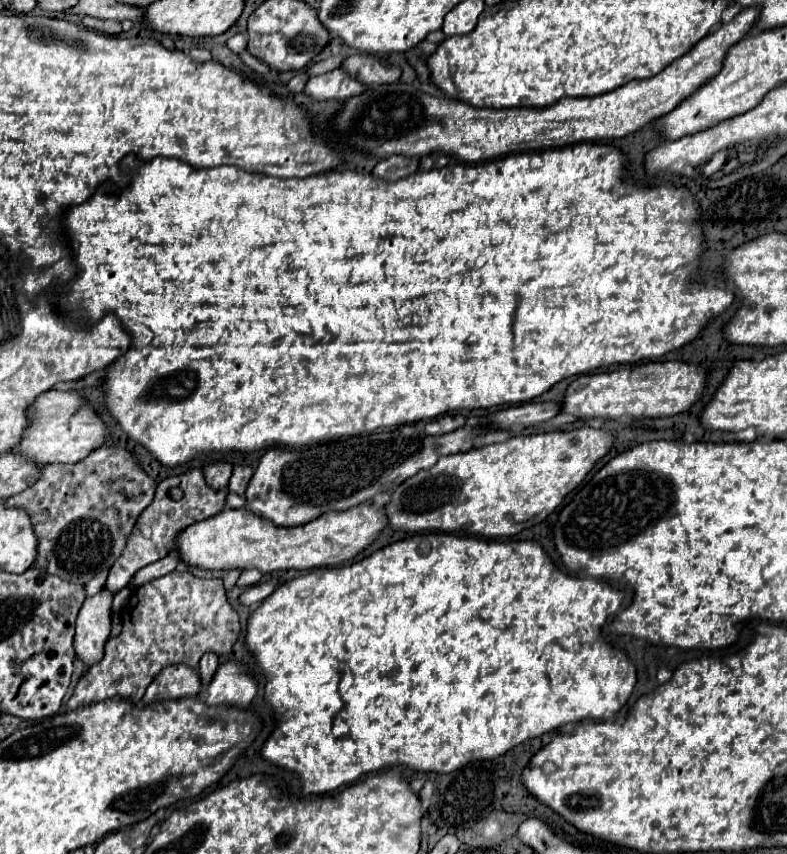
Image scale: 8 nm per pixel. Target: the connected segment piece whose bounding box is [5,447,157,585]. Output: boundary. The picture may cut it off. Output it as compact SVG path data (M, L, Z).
M99 447L77 463L41 465L39 479L35 481L35 485L31 485L19 495L9 497L5 505L25 509L25 513L31 517L33 531L39 539L37 557L33 565L47 569L47 573L57 575L63 581L73 581L83 585L91 581L95 575L99 575L101 571L109 571L113 563L121 557L127 545L127 537L137 523L137 517L153 501L155 487L157 487L155 481L133 463L131 455L123 447L115 447L115 449Z

